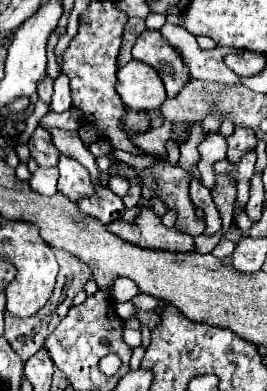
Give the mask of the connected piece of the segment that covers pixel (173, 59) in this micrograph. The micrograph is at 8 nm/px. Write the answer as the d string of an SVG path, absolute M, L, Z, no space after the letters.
M144 31L136 39L132 57L152 65L160 73L168 97L176 97L178 91L192 79L182 55L158 31Z

